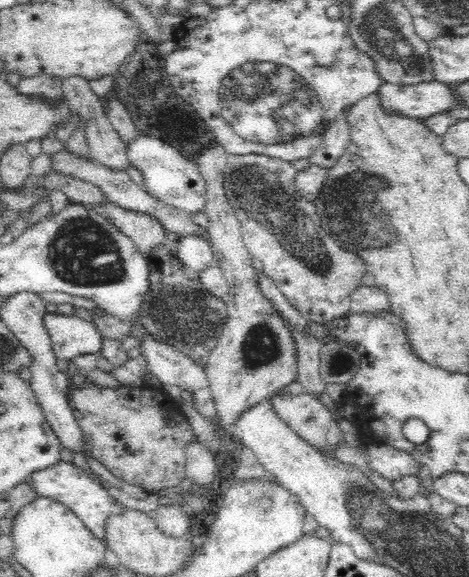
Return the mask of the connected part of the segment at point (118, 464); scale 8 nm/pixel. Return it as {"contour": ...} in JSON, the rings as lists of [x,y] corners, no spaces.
{"contour":[[[84,383],[81,387],[76,387],[74,384],[70,391],[69,397],[69,406],[74,412],[77,424],[81,427],[83,431],[83,440],[85,448],[88,452],[91,452],[98,462],[104,464],[106,468],[114,474],[117,478],[121,478],[128,482],[129,484],[135,484],[135,486],[140,486],[147,493],[153,492],[153,490],[161,490],[162,488],[171,488],[172,486],[178,486],[178,484],[186,478],[186,454],[185,447],[188,442],[194,441],[197,439],[196,434],[194,433],[193,427],[188,423],[188,420],[185,418],[185,415],[180,411],[178,406],[178,401],[176,400],[175,391],[171,389],[166,389],[161,391],[155,387],[134,385],[134,386],[121,386],[116,388],[103,388],[97,385],[91,385]]]}

